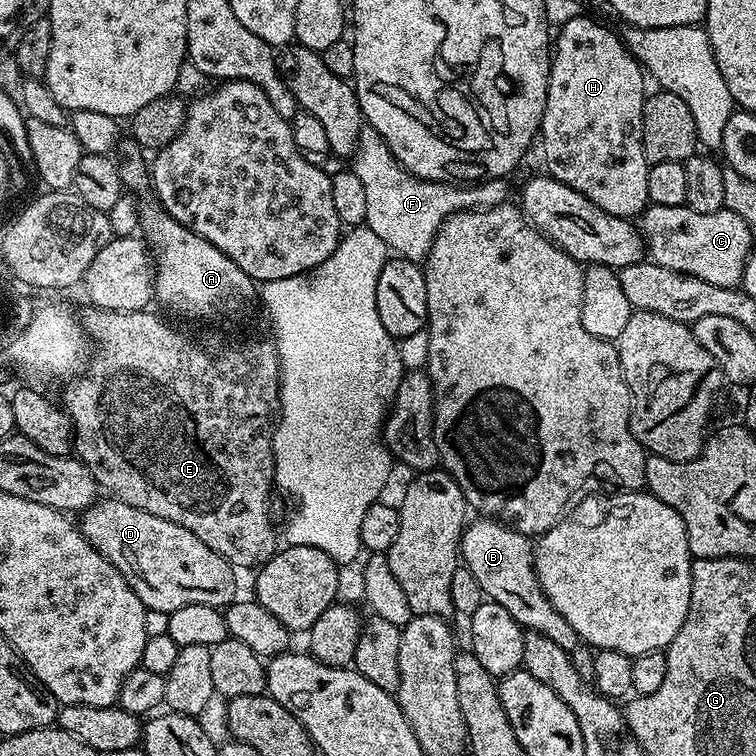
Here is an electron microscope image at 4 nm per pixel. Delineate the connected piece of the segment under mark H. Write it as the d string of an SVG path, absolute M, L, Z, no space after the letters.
M587 14L570 18L570 22L559 25L557 32L548 70L548 97L538 133L539 143L544 143L547 175L578 190L594 206L602 206L606 214L639 217L650 203L646 190L649 162L642 146L646 73L624 40Z

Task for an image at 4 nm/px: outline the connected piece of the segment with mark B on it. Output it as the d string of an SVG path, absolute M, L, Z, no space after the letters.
M476 518L464 529L464 535L460 537L460 554L463 567L474 574L478 586L482 586L485 597L491 603L502 606L510 614L510 618L518 621L521 628L529 632L546 634L553 642L558 642L562 650L569 653L575 650L582 641L580 635L554 610L550 598L542 590L536 573L536 561L534 559L534 544L529 537L521 532L516 532L508 525L500 523L495 518Z

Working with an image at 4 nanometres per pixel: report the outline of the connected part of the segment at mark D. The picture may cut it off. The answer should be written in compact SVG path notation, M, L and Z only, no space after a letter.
M100 498L84 509L78 520L78 527L88 539L89 546L105 556L118 570L118 574L122 574L122 578L130 582L130 590L134 590L134 594L142 598L149 613L167 614L174 610L182 610L182 606L203 604L223 609L237 599L237 573L232 565L226 558L222 558L222 554L210 550L210 546L206 546L202 538L194 538L194 534L190 534L186 526L166 522L166 518L158 518L158 514L146 514L146 510L138 510L115 498Z

